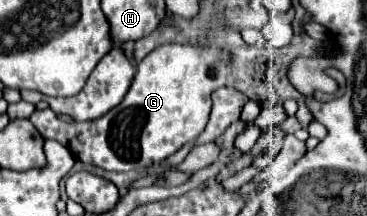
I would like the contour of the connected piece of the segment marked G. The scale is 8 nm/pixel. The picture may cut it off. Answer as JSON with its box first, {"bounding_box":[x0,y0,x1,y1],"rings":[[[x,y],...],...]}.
{"bounding_box":[30,43,232,171],"rings":[[[168,43],[168,45],[156,47],[152,53],[148,53],[138,63],[134,81],[132,81],[126,97],[122,99],[122,103],[118,107],[114,107],[106,115],[92,119],[92,121],[82,121],[82,123],[62,123],[52,109],[44,109],[44,111],[34,111],[30,121],[40,131],[40,135],[44,139],[60,141],[62,145],[66,145],[72,151],[74,157],[78,155],[78,159],[82,163],[92,163],[92,165],[108,169],[108,171],[142,169],[142,167],[162,163],[166,157],[176,153],[184,143],[190,143],[204,131],[208,117],[210,117],[210,107],[212,107],[210,95],[216,89],[226,85],[230,73],[232,73],[232,55],[212,43],[206,43],[206,45]]]}

